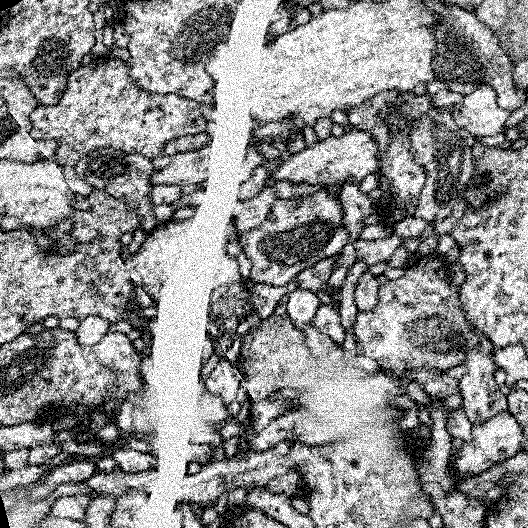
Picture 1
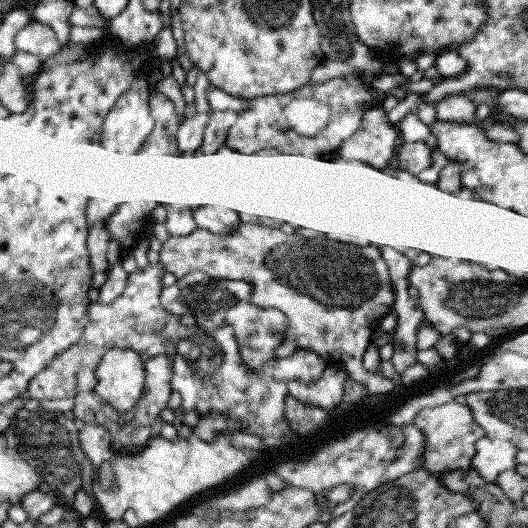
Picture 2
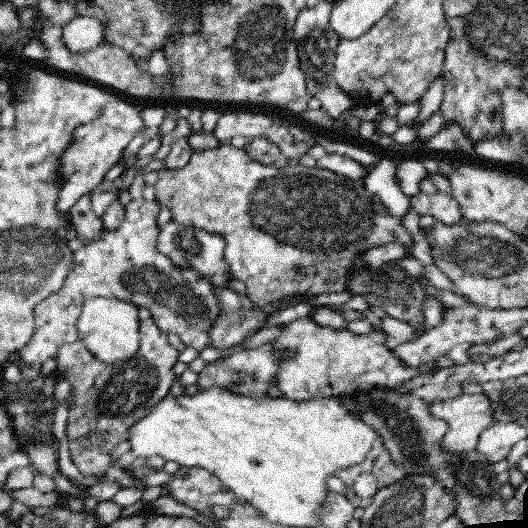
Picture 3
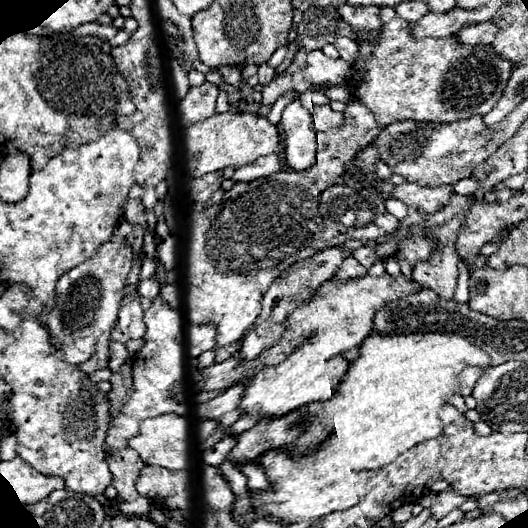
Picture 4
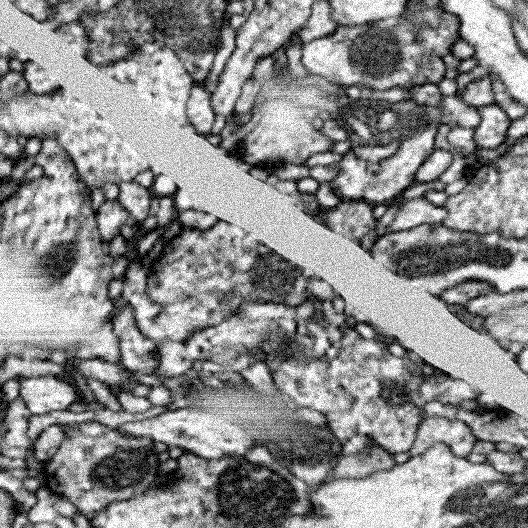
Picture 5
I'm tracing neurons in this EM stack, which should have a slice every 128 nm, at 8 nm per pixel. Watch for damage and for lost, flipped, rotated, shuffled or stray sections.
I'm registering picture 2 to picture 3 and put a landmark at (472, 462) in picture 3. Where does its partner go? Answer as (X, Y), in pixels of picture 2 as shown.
(476, 466)

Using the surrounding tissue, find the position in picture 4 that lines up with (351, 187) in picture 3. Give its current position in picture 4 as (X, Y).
(283, 180)

